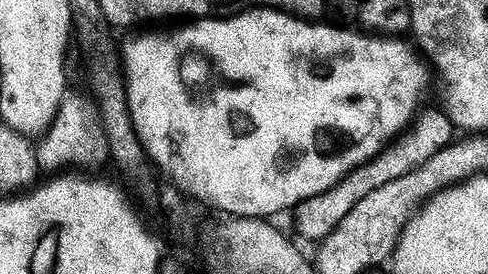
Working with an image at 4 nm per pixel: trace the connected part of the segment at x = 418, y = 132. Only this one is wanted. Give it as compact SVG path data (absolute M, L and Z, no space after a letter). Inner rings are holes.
M424 109L414 119L411 129L407 130L398 140L386 145L385 149L371 159L367 164L351 171L343 178L340 184L331 187L327 192L319 196L311 196L303 200L292 211L293 226L312 244L320 243L343 220L351 208L363 200L367 194L381 188L389 180L398 179L399 176L409 174L430 159L431 155L442 150L443 147L454 141L455 127L452 121L446 117L440 109Z

